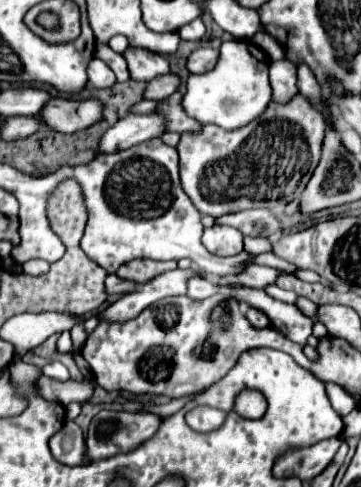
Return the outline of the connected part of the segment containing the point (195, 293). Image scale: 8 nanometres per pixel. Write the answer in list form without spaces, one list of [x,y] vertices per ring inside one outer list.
[[[192,278],[192,282],[188,282],[188,292],[186,296],[192,298],[192,300],[200,300],[200,298],[208,298],[212,296],[214,292],[218,292],[220,288],[210,282],[208,278]]]

